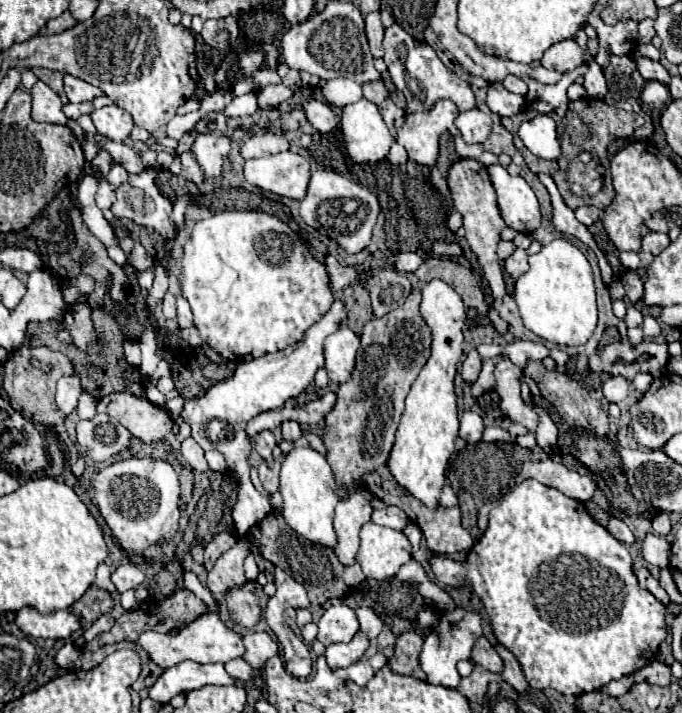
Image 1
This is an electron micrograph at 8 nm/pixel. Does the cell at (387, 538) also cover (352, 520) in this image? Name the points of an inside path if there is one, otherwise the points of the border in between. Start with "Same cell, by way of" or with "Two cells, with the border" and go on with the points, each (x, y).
Two cells, with the border (358, 562), (361, 527), (363, 527), (365, 523), (368, 523), (371, 520)

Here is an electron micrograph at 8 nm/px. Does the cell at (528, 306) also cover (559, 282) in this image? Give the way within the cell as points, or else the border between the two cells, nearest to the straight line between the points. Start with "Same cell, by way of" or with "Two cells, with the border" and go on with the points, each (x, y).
Same cell, by way of (548, 295)

